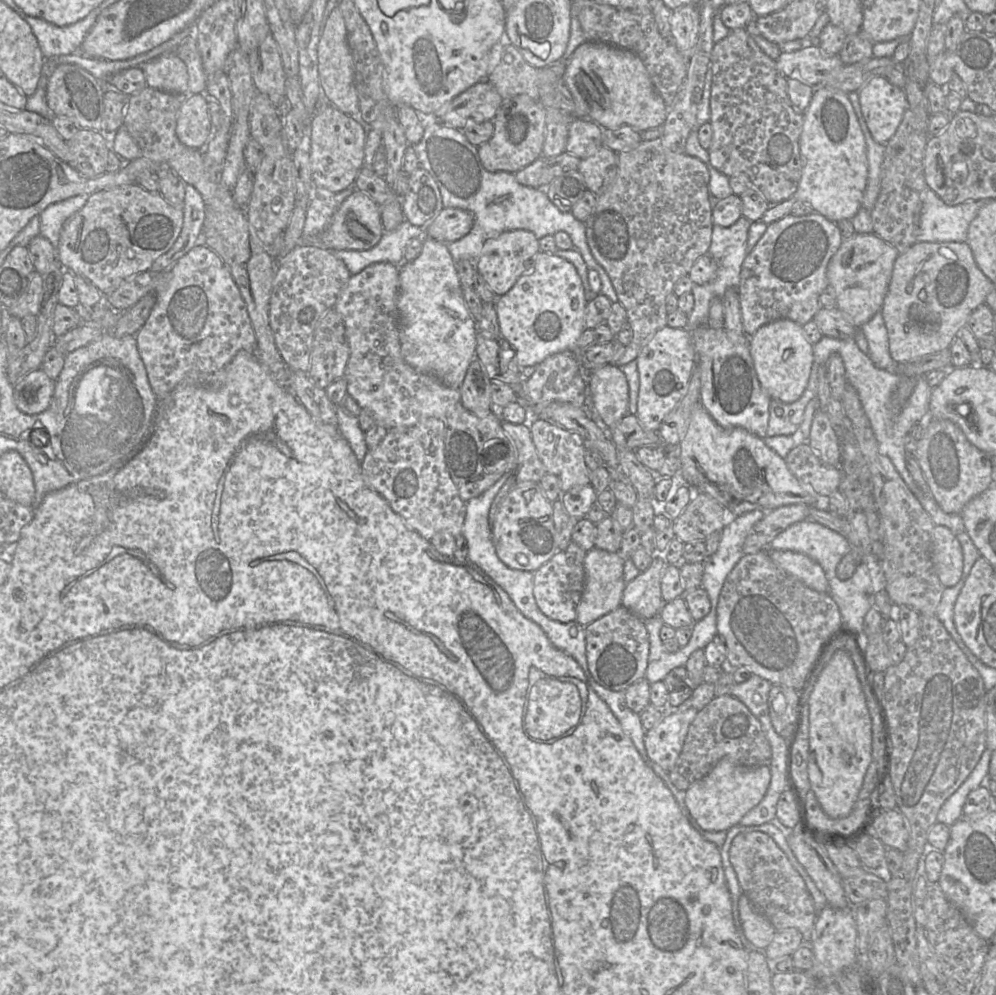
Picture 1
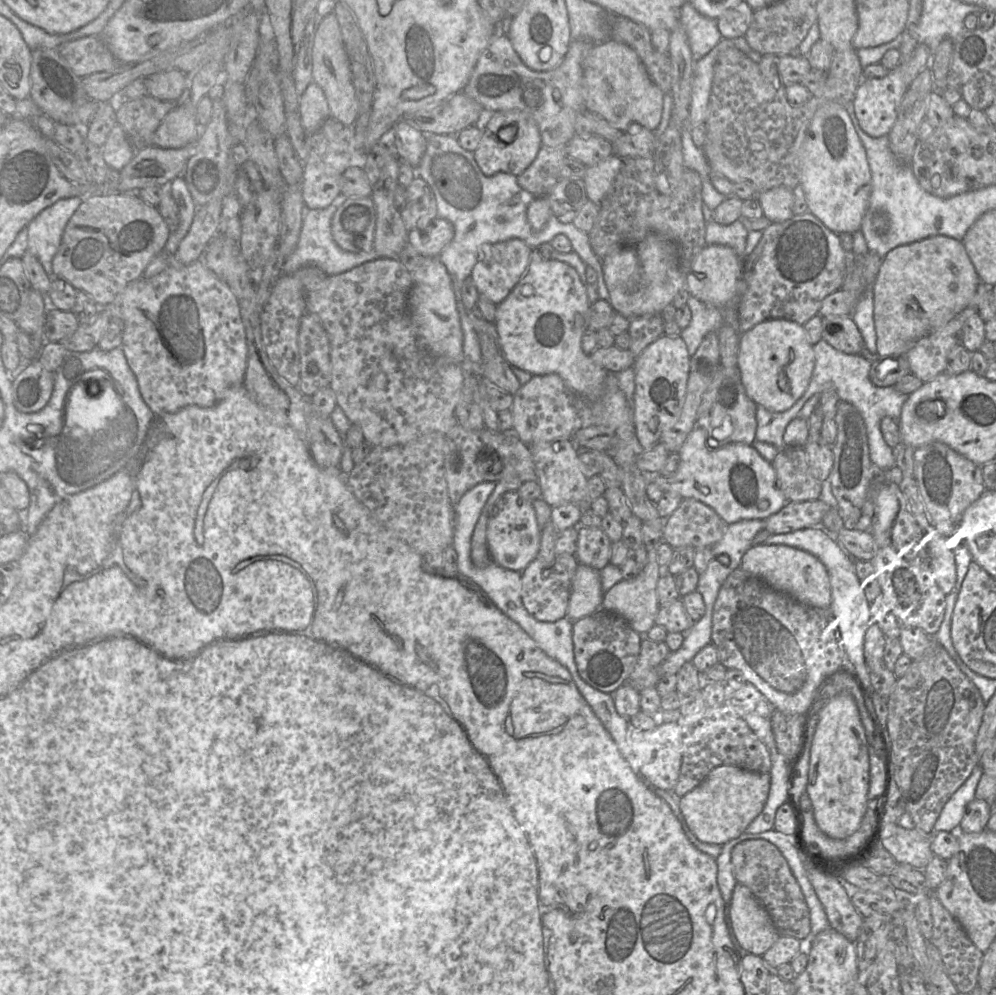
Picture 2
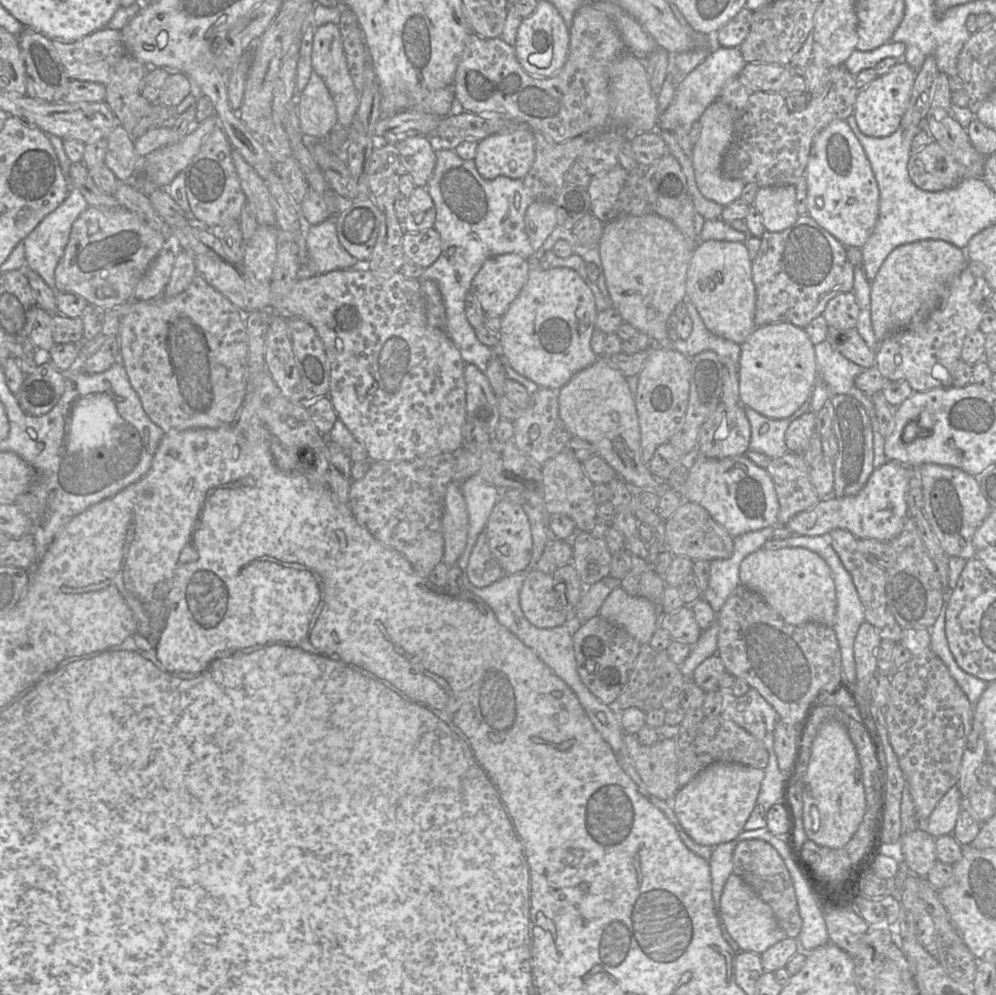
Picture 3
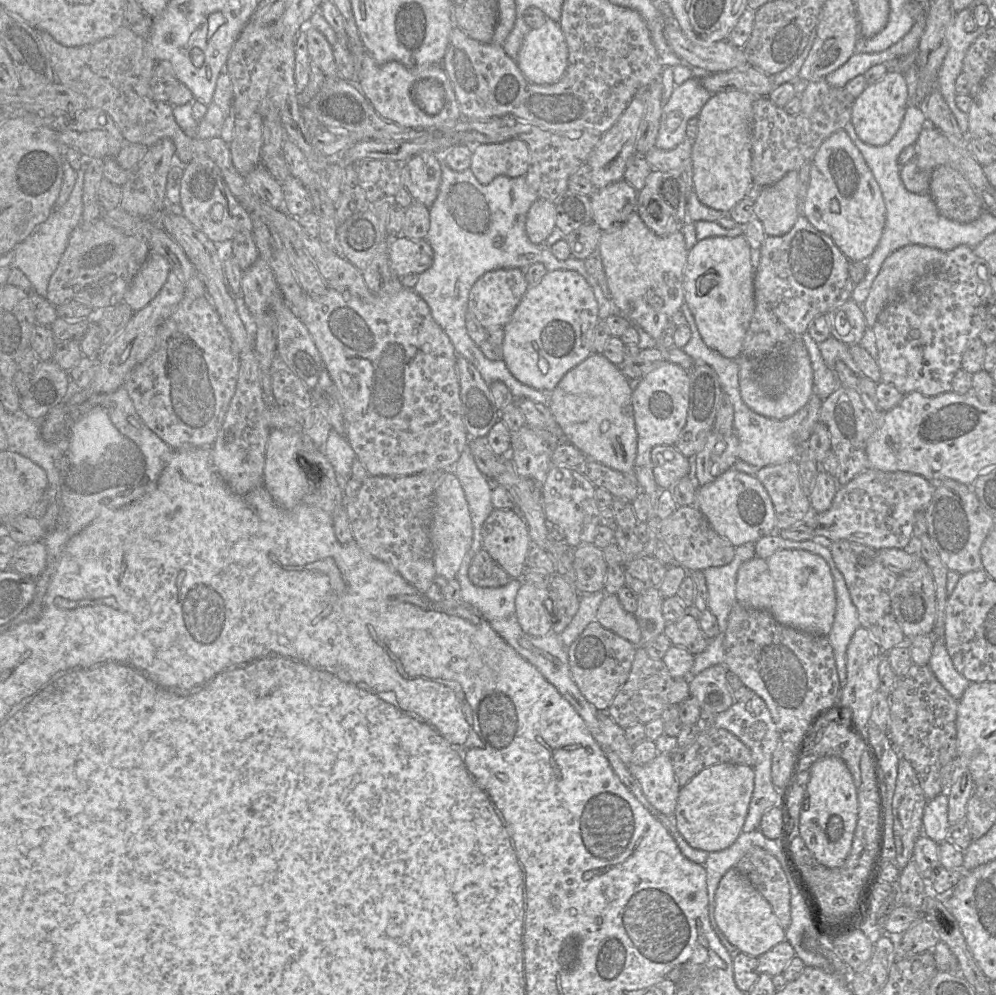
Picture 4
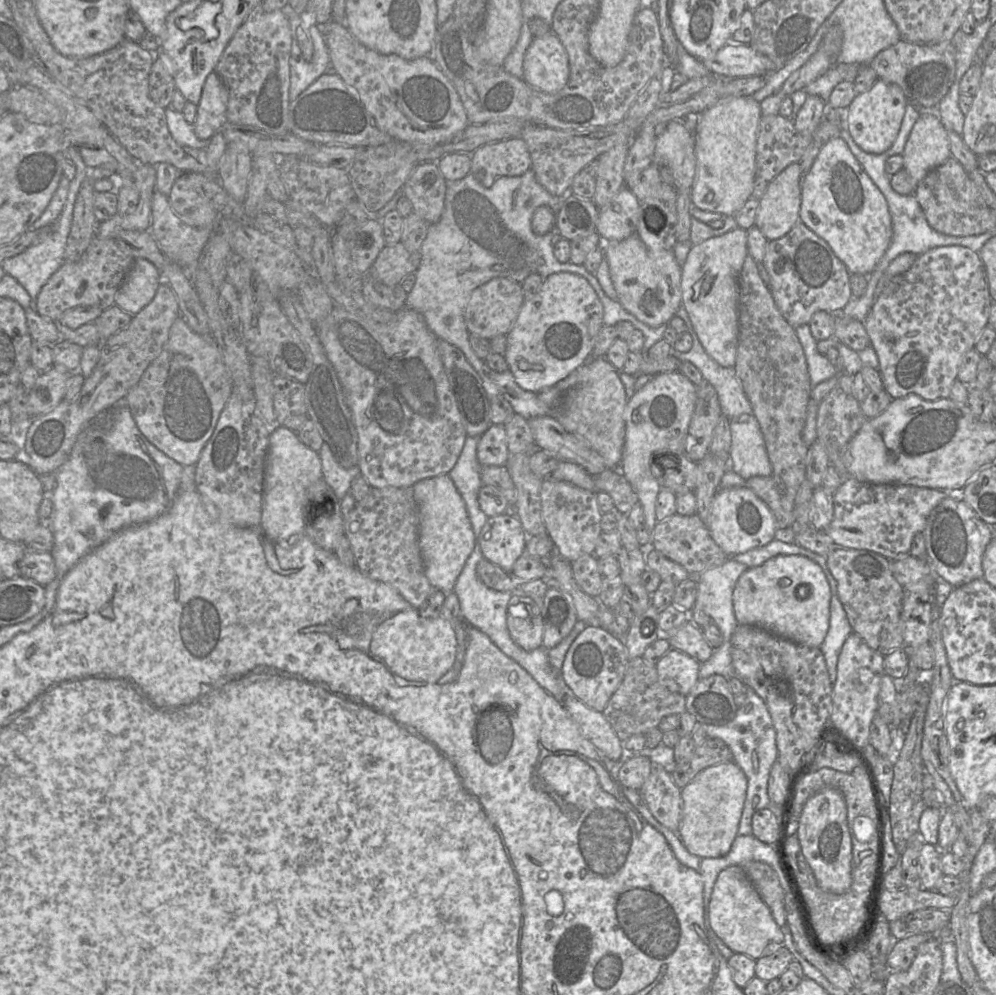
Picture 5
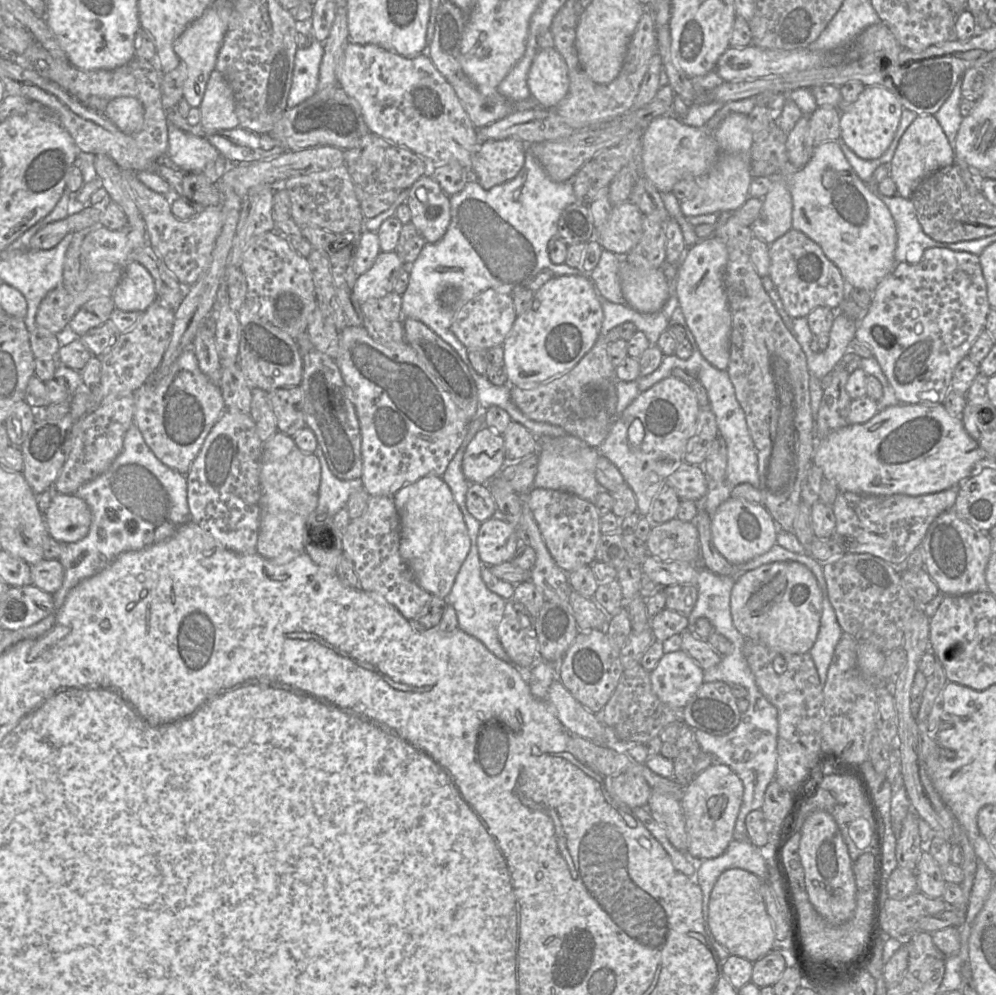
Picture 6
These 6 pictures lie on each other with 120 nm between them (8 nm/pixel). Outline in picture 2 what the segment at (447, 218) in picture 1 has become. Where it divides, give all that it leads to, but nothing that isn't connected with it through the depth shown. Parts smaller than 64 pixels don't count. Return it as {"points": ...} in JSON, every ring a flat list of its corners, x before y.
{"points":[[436,217,425,228,410,230,408,244,422,257,438,257,453,240,454,234,455,229,450,221]]}

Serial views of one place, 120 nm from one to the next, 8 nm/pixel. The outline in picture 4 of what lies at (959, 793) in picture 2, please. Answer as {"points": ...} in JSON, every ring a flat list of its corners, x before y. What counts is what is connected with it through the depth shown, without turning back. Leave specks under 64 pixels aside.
{"points":[[945,793,929,800,923,815,923,834,940,844,949,838,951,826,948,821,949,798]]}

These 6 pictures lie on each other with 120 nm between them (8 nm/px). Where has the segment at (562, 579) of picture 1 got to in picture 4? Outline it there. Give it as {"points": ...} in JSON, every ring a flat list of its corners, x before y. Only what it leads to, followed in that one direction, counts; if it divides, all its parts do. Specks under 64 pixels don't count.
{"points":[[523,583,515,598,515,612,522,630,531,636,544,636,552,632,553,621,544,606,548,589]]}

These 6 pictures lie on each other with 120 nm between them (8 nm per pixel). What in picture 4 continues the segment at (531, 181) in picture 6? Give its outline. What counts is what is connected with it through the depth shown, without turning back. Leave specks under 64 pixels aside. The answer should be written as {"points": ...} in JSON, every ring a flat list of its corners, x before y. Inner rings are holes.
{"points":[[440,156,441,169,442,169,441,184,440,184,438,195,437,195,434,203,432,204,431,208,429,209,430,210,430,227,429,227,429,231,428,231,428,233,425,237,425,239,431,245,431,247,433,249,433,253,434,253,433,263,426,271,424,271,423,273,418,275,418,281,417,281,415,287,413,288,413,290,427,303,427,305,430,308,433,319,443,329,443,331,447,334,447,336,451,340,451,342,454,346,454,349,455,349,456,353,458,354,458,356,462,356,465,359,467,359,469,362,471,362,475,366,475,368,480,372,481,376,483,377,483,379,485,380,485,382,488,385,490,385,491,383,493,383,495,381,501,381,509,388,511,394,513,395,513,397,515,399,526,398,526,399,530,399,534,402,538,402,538,403,548,405,548,393,541,392,537,389,534,389,534,388,532,388,530,386,527,386,527,385,521,383,520,381,518,381,511,374,511,372,507,368,506,363,504,362,504,360,498,360,498,361,489,360,488,358,486,358,484,356,480,347,478,345,476,345,475,342,470,338,470,336,468,334,468,331,467,331,467,328,466,328,466,313,468,311,469,293,470,293,470,290,471,290,472,286,474,285,474,283,481,276,483,276,486,272,496,270,496,269,509,269,509,268,520,268,520,269,525,270,529,265,531,265,533,263,536,263,536,262,542,263,545,266,547,271,553,271,553,270,556,270,556,269,575,270,579,274,581,274,584,277,584,279,586,279,585,274,587,274,587,271,586,271,585,267,583,267,584,260,580,260,580,259,574,258,572,256,570,256,566,260,558,260,552,254,550,247,556,241,566,237,562,233,562,231,557,227,555,227,553,229,551,234,546,239,545,243,534,244,529,240,529,238,527,236,527,233,526,233,526,229,525,229,526,215,527,215,527,212,528,212,530,206,532,205,532,203,538,199,538,196,528,186,525,176,519,176,519,177,512,178,512,177,499,175,499,176,495,177,489,184,481,184,476,179,476,177,474,176,474,174,473,174,473,172,471,171,470,168,468,168,464,171,461,171,461,172,454,171,451,168,449,168,446,164,442,163,441,157,442,156],[499,235,505,237,505,242,501,247,496,247,494,245,494,239]]}

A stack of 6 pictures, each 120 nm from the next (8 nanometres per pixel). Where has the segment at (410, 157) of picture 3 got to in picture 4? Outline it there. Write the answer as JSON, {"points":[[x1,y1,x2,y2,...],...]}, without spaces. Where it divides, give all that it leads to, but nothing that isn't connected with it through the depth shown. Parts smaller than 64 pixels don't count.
{"points":[[422,153,402,165,402,186,414,201,431,208,441,184,441,160,431,153]]}

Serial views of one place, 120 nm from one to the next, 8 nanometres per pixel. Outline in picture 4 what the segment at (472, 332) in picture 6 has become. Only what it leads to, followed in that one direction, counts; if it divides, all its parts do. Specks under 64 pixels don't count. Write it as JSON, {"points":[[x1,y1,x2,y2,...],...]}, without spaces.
{"points":[[520,268,496,269,486,272,472,286,468,298,468,311,485,328,504,327,528,289,525,270]]}

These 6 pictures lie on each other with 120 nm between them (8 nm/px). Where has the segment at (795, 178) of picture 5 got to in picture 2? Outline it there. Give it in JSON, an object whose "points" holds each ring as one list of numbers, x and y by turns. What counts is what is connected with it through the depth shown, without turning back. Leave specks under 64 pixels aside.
{"points":[[775,187,758,194,763,209,763,215,772,223,784,222,794,216,793,190,785,187]]}

